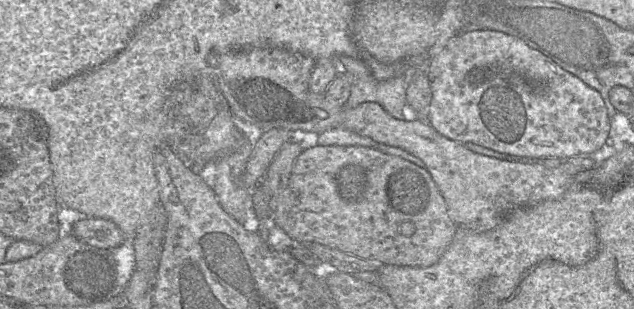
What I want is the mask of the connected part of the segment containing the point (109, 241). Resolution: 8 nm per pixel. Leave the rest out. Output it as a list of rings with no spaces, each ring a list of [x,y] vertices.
[[[86,218],[74,224],[72,235],[99,249],[113,249],[126,241],[125,234],[110,220]]]

